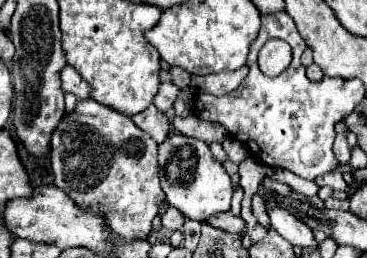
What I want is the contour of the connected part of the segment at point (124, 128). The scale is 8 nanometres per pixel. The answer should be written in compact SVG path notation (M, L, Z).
M80 100L74 112L60 120L50 140L54 184L82 208L102 212L118 238L126 242L146 238L164 200L156 148L156 142L128 116L96 104L96 100Z

